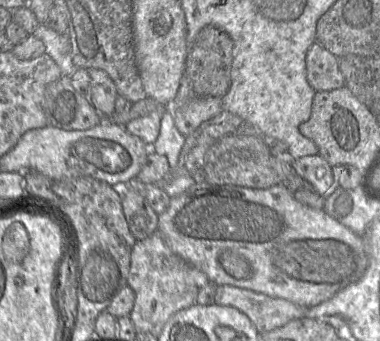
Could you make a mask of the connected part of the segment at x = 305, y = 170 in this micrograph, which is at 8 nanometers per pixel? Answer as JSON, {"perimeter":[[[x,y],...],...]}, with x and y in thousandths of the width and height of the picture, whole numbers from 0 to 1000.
{"perimeter":[[[818,455],[771,472],[782,513],[808,528],[847,578],[858,581],[889,548],[876,490],[842,455]]]}

